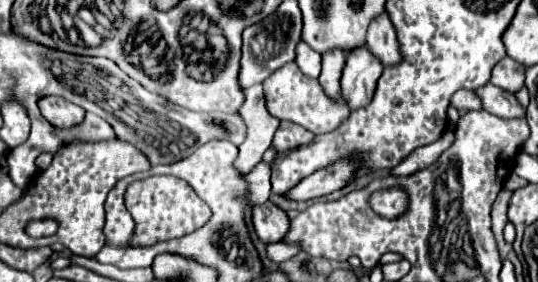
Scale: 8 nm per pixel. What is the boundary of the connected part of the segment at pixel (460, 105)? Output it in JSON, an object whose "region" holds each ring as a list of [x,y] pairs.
{"region":[[[461,89],[451,97],[451,105],[457,111],[469,111],[469,109],[481,109],[481,101],[477,99],[477,95],[473,91]]]}

